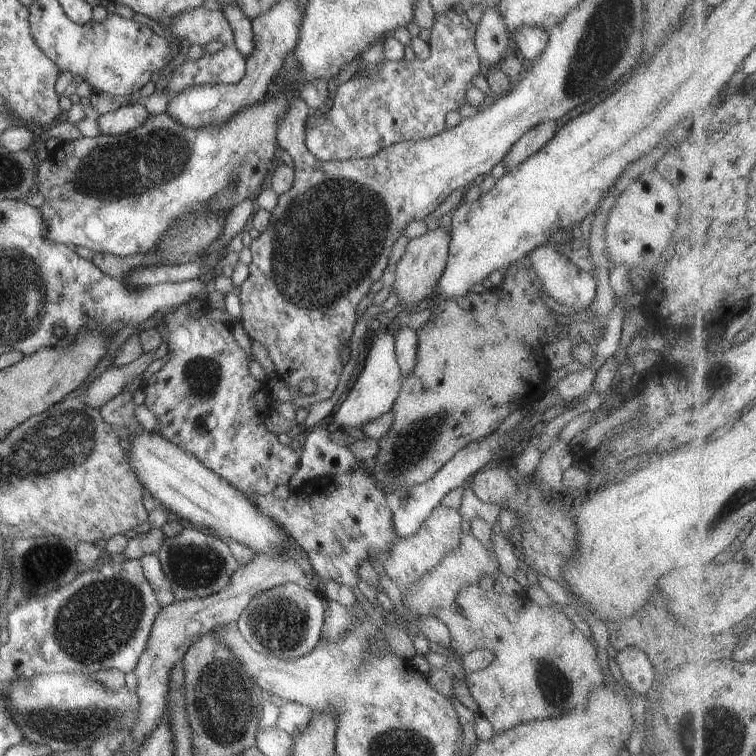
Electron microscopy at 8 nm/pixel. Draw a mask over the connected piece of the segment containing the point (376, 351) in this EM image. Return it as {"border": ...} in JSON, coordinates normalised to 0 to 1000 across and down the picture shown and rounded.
{"border":[[[497,438],[495,442],[493,454],[476,497],[458,528],[443,542],[442,556],[451,569],[462,570],[467,566],[476,570],[480,561],[495,557],[499,550],[516,544],[528,522],[534,497],[522,467],[522,446],[505,438]]]}

